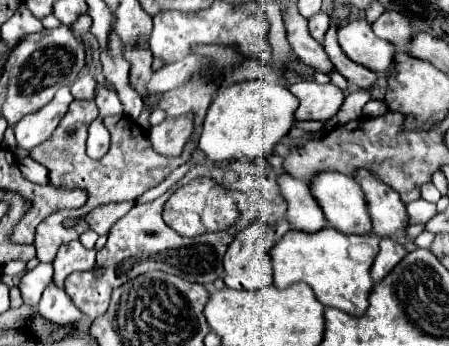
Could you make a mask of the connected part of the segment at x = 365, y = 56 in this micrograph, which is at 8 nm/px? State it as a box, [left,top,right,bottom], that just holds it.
[339,19,395,73]

